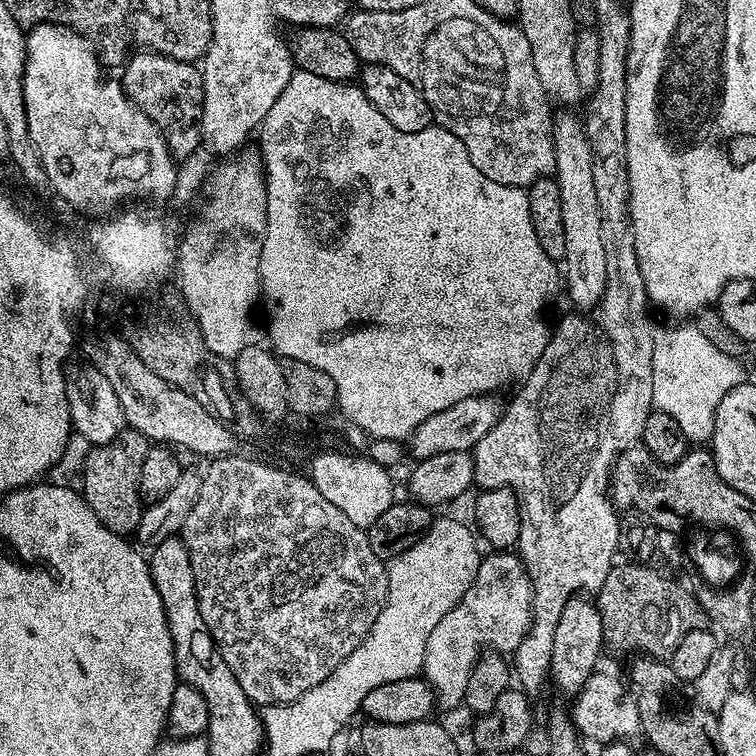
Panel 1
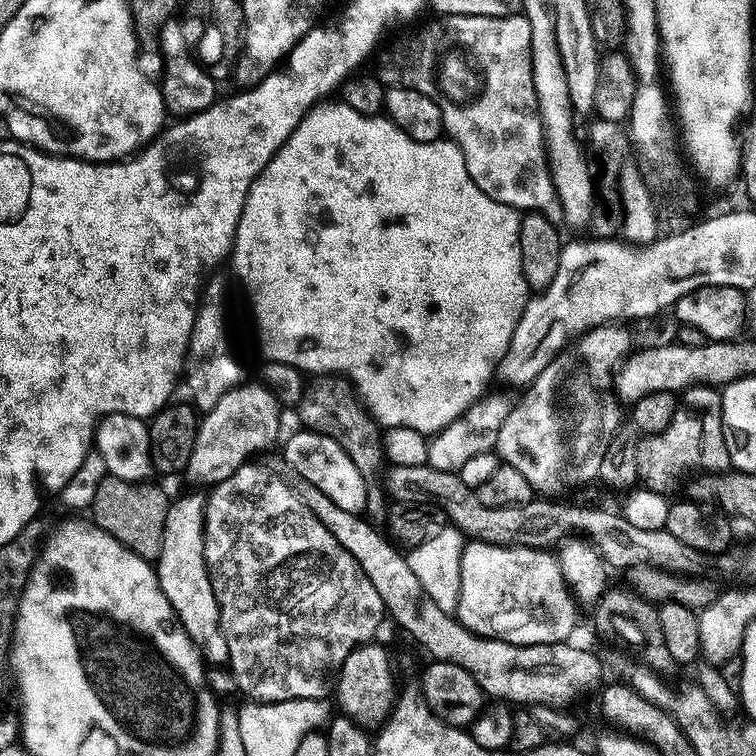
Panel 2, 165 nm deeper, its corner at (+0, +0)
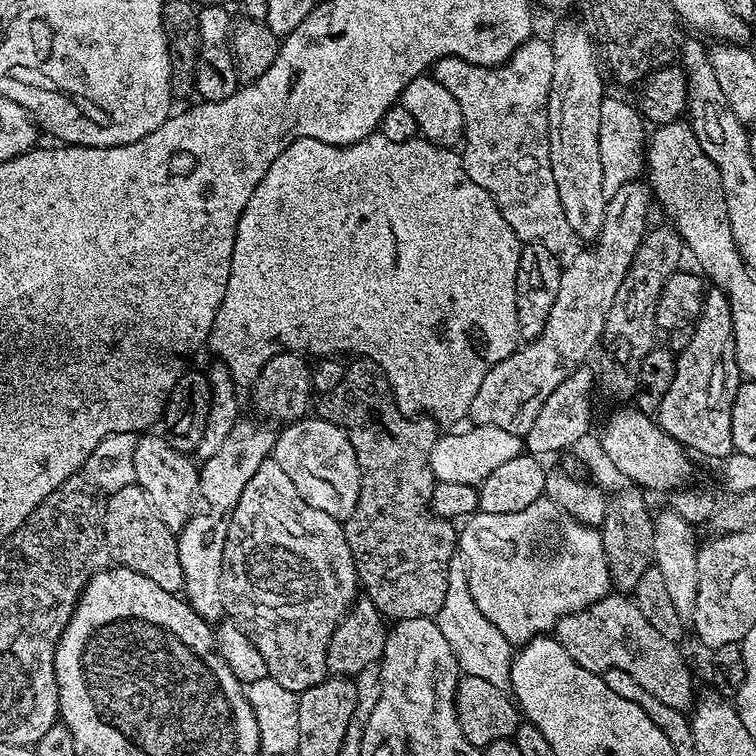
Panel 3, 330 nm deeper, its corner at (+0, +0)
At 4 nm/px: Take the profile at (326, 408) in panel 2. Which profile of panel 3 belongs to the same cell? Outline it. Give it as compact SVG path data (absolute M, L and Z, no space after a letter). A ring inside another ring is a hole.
M356 358L351 361L344 369L342 382L334 386L334 390L323 393L319 397L320 412L319 419L330 422L338 426L350 438L350 446L354 446L354 454L358 458L358 470L360 471L360 493L354 514L349 520L343 521L346 542L350 542L350 554L356 563L356 574L358 577L359 587L367 599L374 602L377 610L383 614L389 621L405 620L406 618L426 618L427 616L436 617L438 610L442 610L442 602L446 599L446 582L448 581L448 571L450 570L450 558L457 555L458 552L458 528L451 519L444 519L433 515L429 511L431 494L435 489L438 481L431 472L431 450L438 437L438 425L435 420L421 414L415 418L406 416L392 397L392 387L389 386L388 380L384 376L382 369L372 360Z

